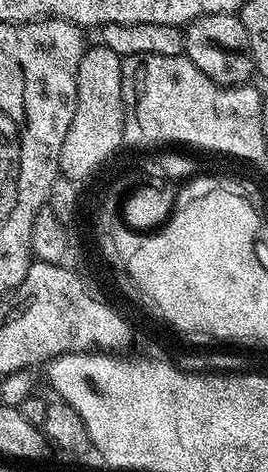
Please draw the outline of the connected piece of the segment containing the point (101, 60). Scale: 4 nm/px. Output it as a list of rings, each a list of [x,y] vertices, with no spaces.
[[[101,43],[91,44],[82,52],[80,59],[80,67],[76,71],[76,87],[78,88],[78,102],[76,103],[76,111],[72,115],[72,127],[68,127],[68,135],[64,135],[64,143],[60,147],[60,155],[58,156],[58,168],[60,173],[71,179],[85,179],[90,173],[93,173],[96,167],[102,167],[111,160],[109,158],[117,151],[118,148],[123,148],[124,142],[124,119],[126,118],[126,108],[124,107],[124,91],[122,90],[122,57],[116,55],[116,51],[112,51],[112,47],[104,47]]]

